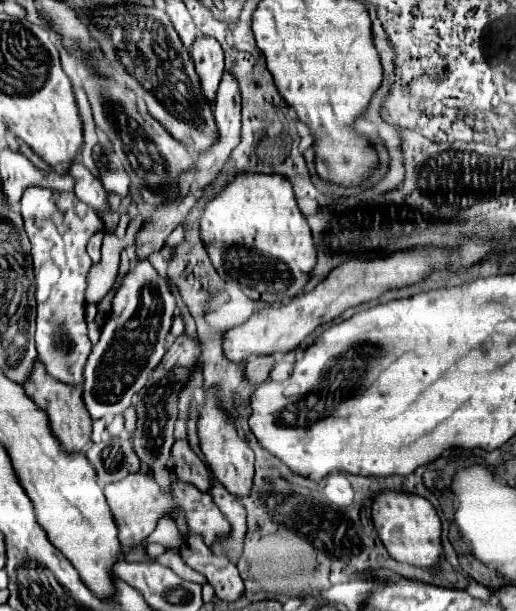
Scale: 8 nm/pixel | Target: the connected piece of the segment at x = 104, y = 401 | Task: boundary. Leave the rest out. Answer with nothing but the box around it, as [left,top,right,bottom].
[83,261,175,419]

